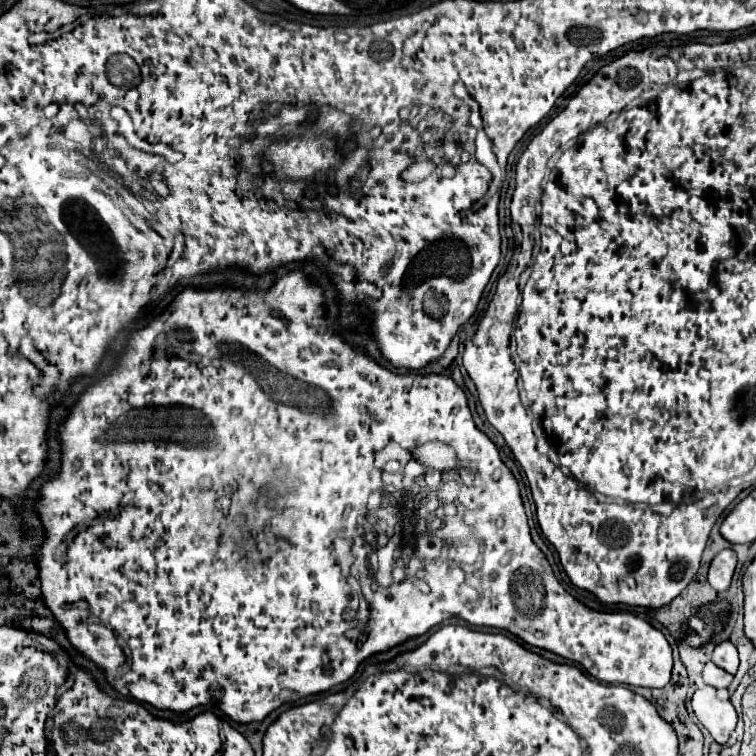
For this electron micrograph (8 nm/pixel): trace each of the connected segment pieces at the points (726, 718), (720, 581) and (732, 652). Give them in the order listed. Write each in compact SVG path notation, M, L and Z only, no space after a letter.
M704 686L694 692L692 710L718 744L724 744L736 728L736 710L732 702L718 698L718 690L712 686Z
M722 550L710 564L708 570L708 582L714 590L724 592L730 586L730 580L734 576L736 568L736 552L734 550Z
M726 640L720 646L716 646L716 650L712 652L712 662L716 666L724 668L730 674L736 674L736 670L738 670L738 652L736 652L734 644L730 640Z

